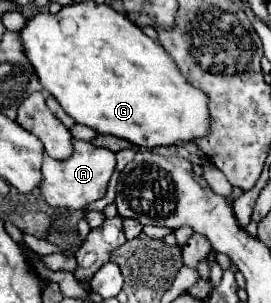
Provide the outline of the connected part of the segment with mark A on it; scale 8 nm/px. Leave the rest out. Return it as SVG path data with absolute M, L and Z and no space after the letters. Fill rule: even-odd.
M74 139L72 145L74 145L74 153L64 161L52 159L44 153L40 193L50 207L84 209L88 203L100 199L106 193L108 179L116 167L116 157L112 151L96 147L96 145L92 145L88 141L80 141L80 139Z

